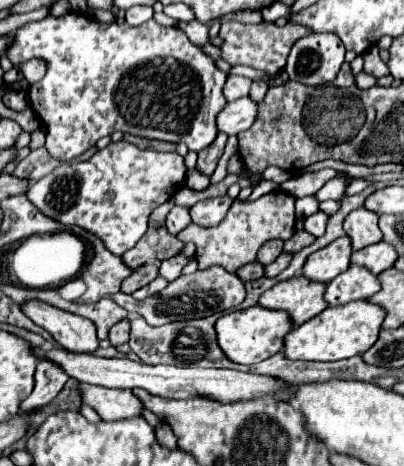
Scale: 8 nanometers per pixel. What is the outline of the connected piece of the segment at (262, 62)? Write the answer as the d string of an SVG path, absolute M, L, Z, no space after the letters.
M288 20L284 26L276 26L274 22L258 22L258 24L246 24L242 26L240 22L226 22L220 28L220 38L222 38L222 46L220 46L220 56L222 60L226 60L228 64L242 64L242 66L250 66L256 70L262 70L270 76L280 74L286 66L286 58L290 54L290 48L294 46L294 42L298 42L300 38L312 34L312 30L308 26L300 26L292 20Z

